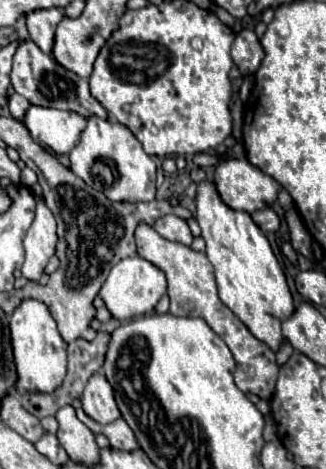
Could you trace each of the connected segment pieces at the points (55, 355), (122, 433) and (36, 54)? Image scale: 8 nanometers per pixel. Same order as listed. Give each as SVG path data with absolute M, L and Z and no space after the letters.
M24 299L10 317L10 341L14 363L18 371L16 391L22 393L50 393L58 389L66 377L66 343L58 333L58 325L50 315L46 303L38 299Z
M76 405L76 413L78 413L78 419L80 419L92 433L102 433L102 435L106 435L108 441L110 441L110 445L112 445L114 449L122 449L122 451L134 451L134 449L138 449L136 435L130 431L128 423L126 423L122 417L116 419L114 423L102 425L102 423L96 423L94 419L86 417L86 413L82 411L80 405Z
M30 39L22 41L18 45L18 51L14 53L14 61L12 61L10 79L12 79L14 91L24 95L32 105L76 111L76 113L80 113L84 117L98 115L102 119L108 119L106 109L90 95L88 79L82 79L82 77L74 75L72 71L66 71L60 63L54 63L54 57L42 53L40 47L34 41L30 41Z

